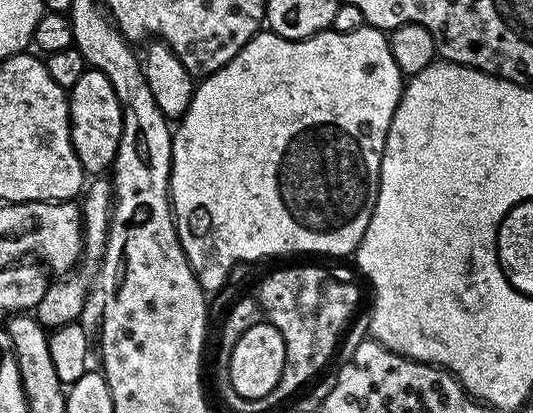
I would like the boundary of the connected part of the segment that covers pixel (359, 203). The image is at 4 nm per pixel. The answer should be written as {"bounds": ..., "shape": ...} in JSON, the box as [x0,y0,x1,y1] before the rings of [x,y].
{"bounds":[171,27,405,291],"shape":[[[364,27],[354,29],[348,33],[336,33],[334,31],[324,31],[314,33],[312,37],[306,37],[300,41],[290,41],[281,35],[270,31],[260,31],[256,33],[253,39],[249,39],[249,43],[245,43],[245,47],[241,47],[237,51],[237,55],[233,55],[233,59],[229,59],[229,63],[225,63],[225,67],[221,67],[215,73],[208,73],[195,86],[195,94],[189,103],[189,107],[185,111],[185,115],[178,118],[177,128],[174,130],[171,138],[171,212],[175,215],[175,230],[179,236],[181,247],[185,251],[185,255],[189,259],[191,268],[195,271],[195,278],[199,280],[199,285],[205,291],[211,289],[219,289],[227,281],[227,276],[231,273],[234,265],[239,265],[242,261],[259,261],[262,257],[279,257],[282,253],[328,253],[331,257],[343,257],[354,254],[361,243],[361,235],[365,235],[365,227],[369,227],[369,219],[373,215],[373,207],[377,203],[377,195],[379,194],[379,172],[381,171],[381,159],[383,158],[383,148],[385,147],[385,139],[389,135],[389,123],[393,123],[393,115],[399,106],[399,100],[403,98],[403,86],[405,78],[403,72],[397,67],[397,63],[393,63],[393,55],[389,51],[389,43],[387,42],[388,34],[381,29],[372,29]]]}

